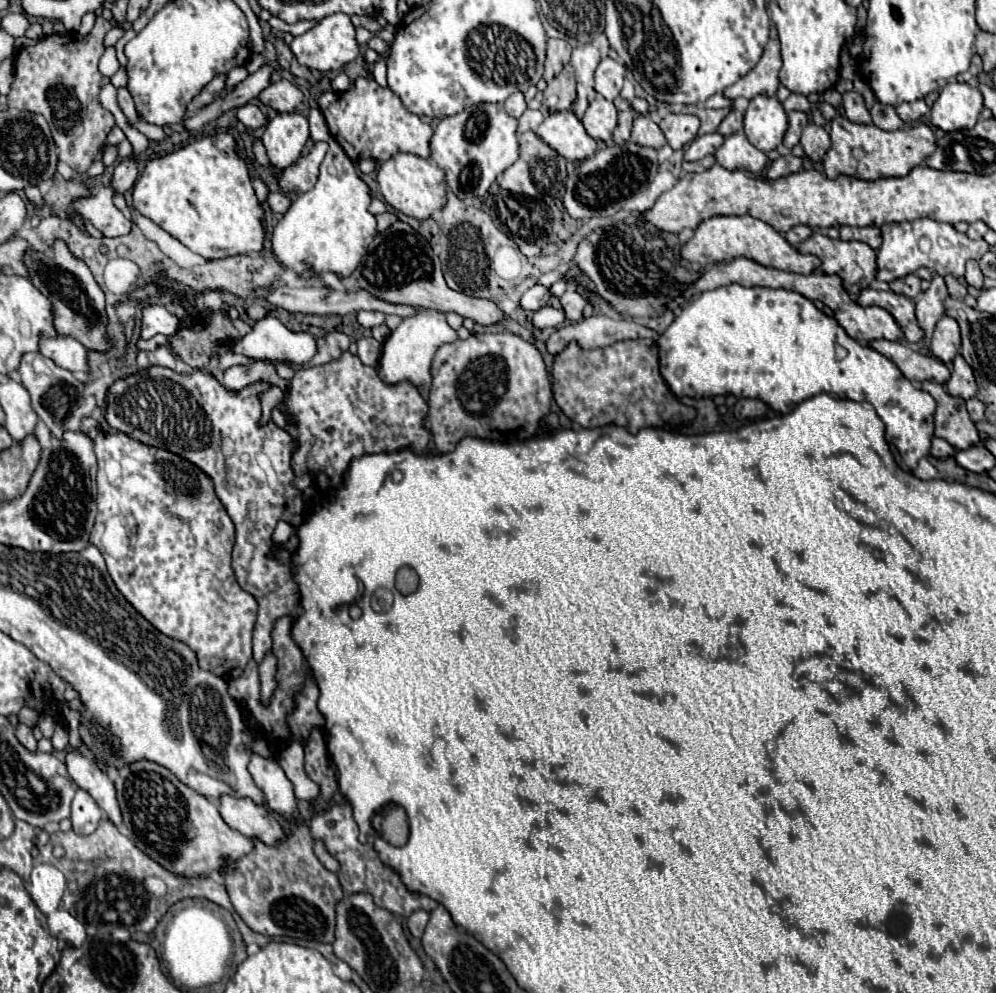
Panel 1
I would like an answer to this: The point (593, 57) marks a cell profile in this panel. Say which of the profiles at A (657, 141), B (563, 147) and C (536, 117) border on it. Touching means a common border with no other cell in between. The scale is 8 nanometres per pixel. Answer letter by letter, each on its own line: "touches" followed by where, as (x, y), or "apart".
A: apart
B: touches (575, 114)
C: apart

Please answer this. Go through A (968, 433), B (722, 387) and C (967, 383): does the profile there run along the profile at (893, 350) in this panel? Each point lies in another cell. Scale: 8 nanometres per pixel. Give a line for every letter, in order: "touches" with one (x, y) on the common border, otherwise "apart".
A: touches (931, 380)
B: touches (892, 362)
C: touches (949, 375)

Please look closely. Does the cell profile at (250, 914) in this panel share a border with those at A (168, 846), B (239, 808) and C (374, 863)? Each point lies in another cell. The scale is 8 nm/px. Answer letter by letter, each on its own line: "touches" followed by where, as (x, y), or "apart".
A: touches (236, 858)
B: touches (266, 842)
C: touches (340, 885)

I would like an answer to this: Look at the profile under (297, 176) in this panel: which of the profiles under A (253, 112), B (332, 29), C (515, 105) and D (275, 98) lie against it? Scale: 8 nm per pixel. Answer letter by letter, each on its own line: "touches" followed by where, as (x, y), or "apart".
A: apart
B: apart
C: apart
D: apart

